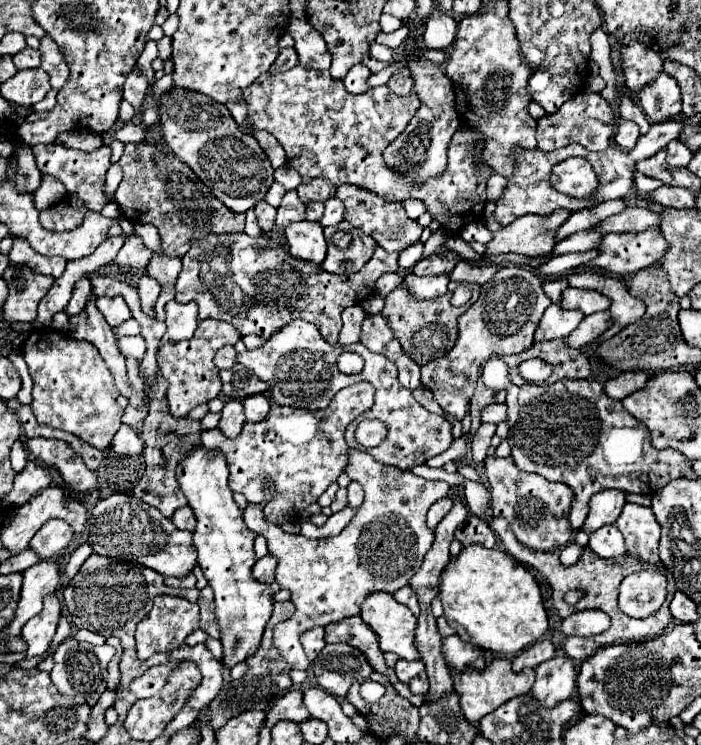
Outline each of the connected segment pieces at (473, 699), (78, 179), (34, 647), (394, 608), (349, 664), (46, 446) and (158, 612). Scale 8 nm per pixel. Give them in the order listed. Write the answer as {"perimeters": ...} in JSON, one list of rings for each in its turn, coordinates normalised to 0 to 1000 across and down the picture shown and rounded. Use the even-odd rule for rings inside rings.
{"perimeters":[[[[703,886],[689,902],[663,899],[658,905],[649,905],[646,923],[658,932],[658,950],[663,956],[663,964],[669,969],[683,969],[692,958],[709,953],[723,940],[743,934],[743,932],[752,932],[760,923],[760,913],[763,913],[763,897],[755,897],[755,899],[746,899],[743,905],[735,905],[729,899],[726,886]]],[[[53,193],[53,196],[47,196],[47,207],[50,207],[56,228],[61,234],[73,234],[81,242],[87,242],[93,247],[96,258],[116,266],[126,282],[143,285],[153,274],[150,260],[147,260],[147,247],[150,247],[150,231],[158,221],[157,196],[144,196],[133,204],[116,204],[116,201],[90,199],[81,193]]],[[[70,797],[61,803],[61,819],[44,830],[33,846],[30,854],[39,862],[39,881],[56,881],[70,870],[73,856],[78,854],[81,835],[87,830],[87,808],[78,797]]],[[[529,795],[515,811],[518,835],[538,851],[546,875],[563,875],[569,883],[598,883],[592,867],[595,830],[569,811],[555,795]]],[[[466,864],[447,889],[447,902],[458,923],[489,937],[506,913],[524,913],[529,894],[524,883],[498,864]]],[[[44,588],[39,593],[39,604],[44,615],[50,615],[58,623],[78,626],[98,655],[104,655],[107,666],[116,666],[118,660],[130,660],[138,652],[138,639],[130,634],[116,612],[107,609],[107,604],[87,591],[67,591],[67,588]]],[[[230,800],[221,803],[215,821],[198,835],[193,859],[195,859],[195,878],[201,886],[213,883],[221,875],[244,875],[247,870],[255,870],[255,864],[264,862],[264,854],[270,854],[275,846],[284,843],[284,813],[250,800]]]]}

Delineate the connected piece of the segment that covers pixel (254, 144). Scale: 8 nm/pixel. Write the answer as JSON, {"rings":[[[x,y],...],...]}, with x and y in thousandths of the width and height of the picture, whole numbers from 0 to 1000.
{"rings":[[[244,118],[230,134],[230,172],[241,201],[295,247],[301,260],[330,285],[347,287],[372,271],[389,247],[389,226],[369,191],[347,180],[321,140],[264,118]]]}

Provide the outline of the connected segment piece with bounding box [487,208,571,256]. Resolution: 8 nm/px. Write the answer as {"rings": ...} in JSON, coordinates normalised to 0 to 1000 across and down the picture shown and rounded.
{"rings":[[[792,282],[783,290],[752,287],[738,293],[732,301],[706,311],[695,328],[695,341],[749,341],[775,344],[792,330],[792,314],[797,303],[815,290],[815,282]]]}

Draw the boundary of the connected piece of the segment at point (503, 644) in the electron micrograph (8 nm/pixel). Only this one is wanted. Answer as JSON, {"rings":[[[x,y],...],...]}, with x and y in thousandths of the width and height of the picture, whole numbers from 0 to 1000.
{"rings":[[[680,730],[660,736],[655,749],[649,754],[641,754],[641,760],[635,762],[629,773],[626,803],[632,805],[632,819],[635,819],[635,830],[641,840],[649,843],[649,848],[660,856],[660,862],[669,862],[675,867],[683,867],[700,875],[735,878],[746,872],[749,867],[757,867],[766,859],[772,859],[783,843],[780,821],[772,808],[769,784],[740,752],[735,752],[729,744],[715,738],[695,738]]]}

